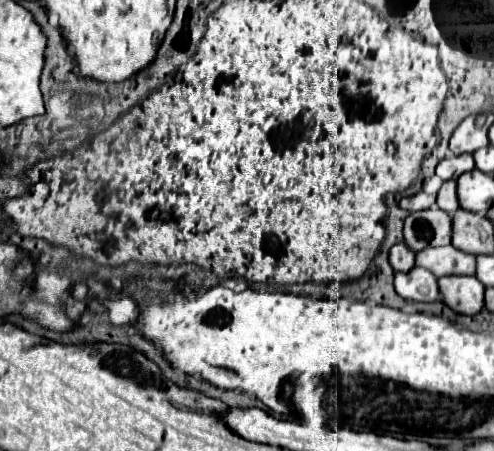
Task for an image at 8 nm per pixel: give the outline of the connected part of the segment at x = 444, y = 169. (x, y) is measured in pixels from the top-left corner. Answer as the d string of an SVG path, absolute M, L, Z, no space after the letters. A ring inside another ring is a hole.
M460 154L460 156L446 156L438 166L436 166L436 174L442 178L442 180L450 180L450 178L458 178L460 174L468 172L474 168L474 158L472 154Z

